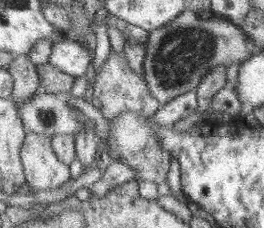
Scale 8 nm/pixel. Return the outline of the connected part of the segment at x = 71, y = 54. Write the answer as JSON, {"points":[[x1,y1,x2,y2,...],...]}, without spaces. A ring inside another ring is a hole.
{"points":[[66,36,54,44,51,62,59,70,73,77,87,74,93,62,93,51,85,43]]}

